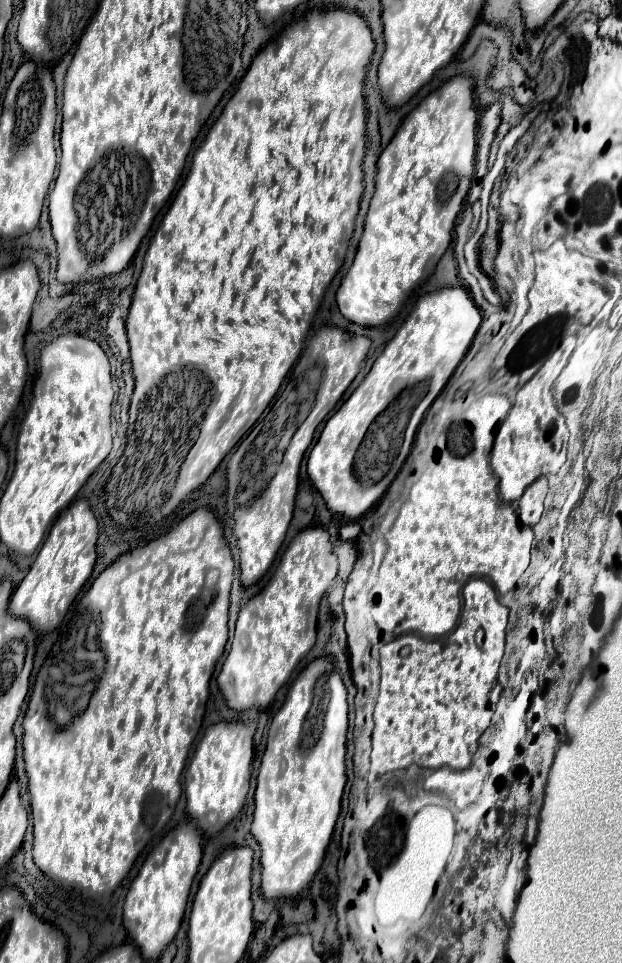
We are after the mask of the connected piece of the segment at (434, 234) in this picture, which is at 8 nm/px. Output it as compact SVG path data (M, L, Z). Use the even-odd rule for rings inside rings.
M453 76L447 80L439 90L429 94L413 112L407 114L389 146L381 152L375 178L377 188L365 218L365 230L359 240L355 260L335 296L339 312L347 320L361 326L381 326L389 322L406 297L433 274L439 258L447 250L461 204L475 174L479 114L473 104L473 88L475 80L471 76Z

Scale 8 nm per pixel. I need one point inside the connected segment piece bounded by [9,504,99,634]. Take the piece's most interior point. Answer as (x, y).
(66, 559)

